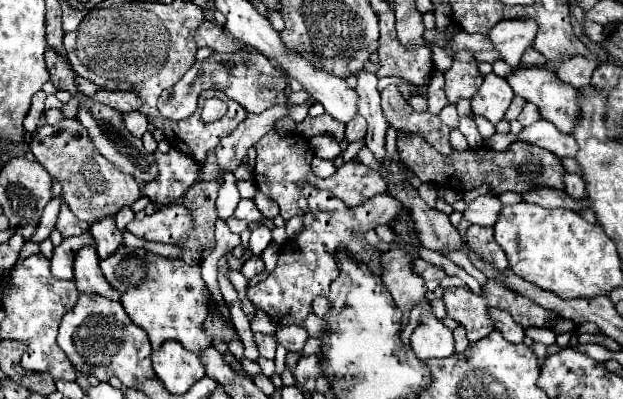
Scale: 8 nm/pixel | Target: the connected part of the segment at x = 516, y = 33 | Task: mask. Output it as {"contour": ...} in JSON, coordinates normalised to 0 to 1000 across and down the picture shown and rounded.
{"contour":[[[823,48],[823,53],[798,58],[785,78],[785,98],[814,163],[833,168],[836,138],[852,113],[859,83],[862,83],[859,53],[827,53]]]}

